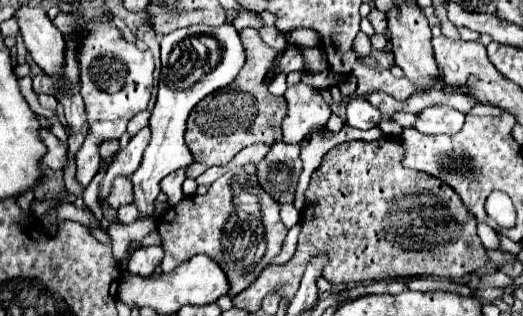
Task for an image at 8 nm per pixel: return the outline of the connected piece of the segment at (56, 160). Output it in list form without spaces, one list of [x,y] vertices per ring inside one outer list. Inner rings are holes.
[[[41,128],[39,130],[41,142],[47,146],[47,152],[41,158],[41,166],[45,168],[53,168],[53,170],[61,170],[65,166],[65,154],[67,154],[67,146],[63,146],[49,128]]]

